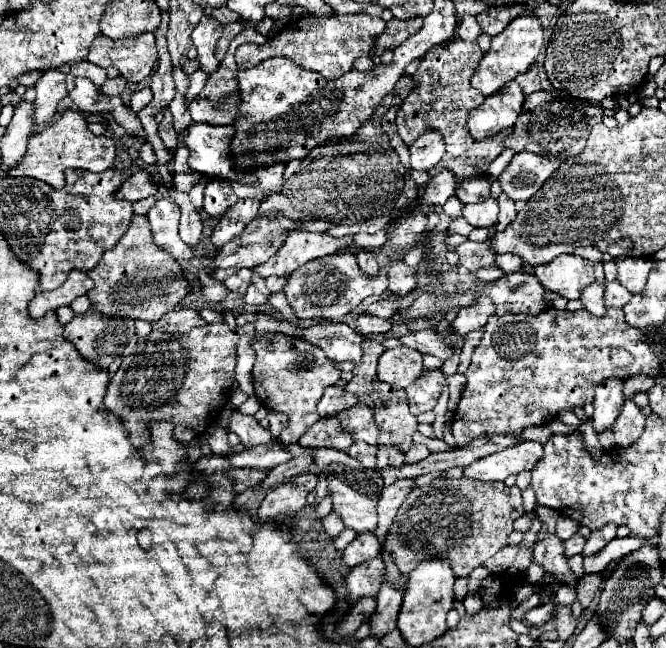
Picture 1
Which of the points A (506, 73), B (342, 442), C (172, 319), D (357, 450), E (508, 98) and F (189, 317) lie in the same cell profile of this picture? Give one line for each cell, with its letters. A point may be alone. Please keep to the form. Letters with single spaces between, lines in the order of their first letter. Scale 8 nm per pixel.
A
B
C F
D
E

